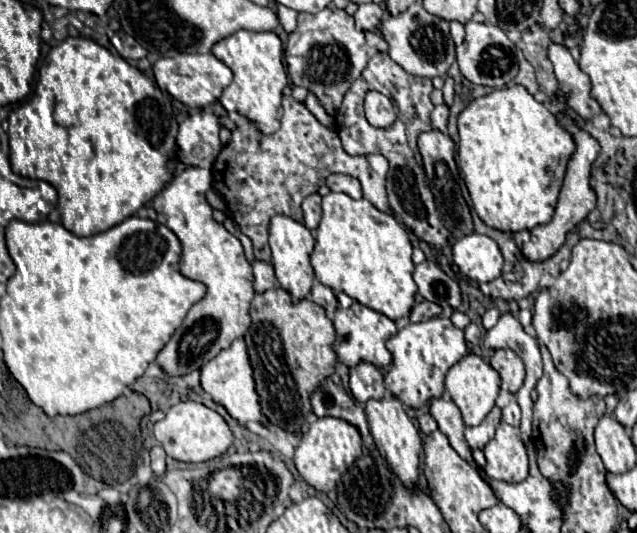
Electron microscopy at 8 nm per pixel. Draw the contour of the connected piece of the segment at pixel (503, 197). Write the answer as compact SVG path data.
M525 86L493 90L473 100L457 120L459 168L479 218L501 232L531 230L551 220L567 162L575 152L571 134Z

